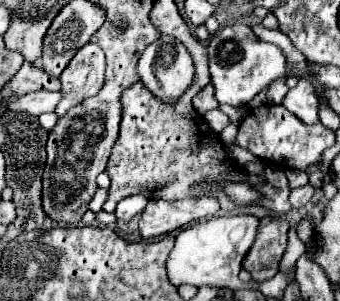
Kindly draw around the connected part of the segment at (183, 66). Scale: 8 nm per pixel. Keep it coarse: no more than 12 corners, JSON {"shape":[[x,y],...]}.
{"shape":[[152,43],[138,61],[144,87],[174,105],[194,79],[182,43]]}

